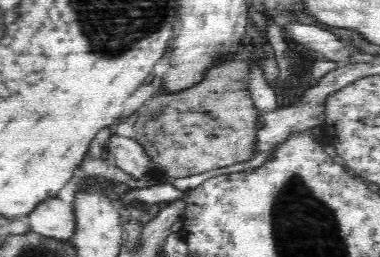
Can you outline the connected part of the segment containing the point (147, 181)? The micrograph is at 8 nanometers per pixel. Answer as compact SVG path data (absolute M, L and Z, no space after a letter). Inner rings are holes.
M84 159L81 165L77 167L76 177L103 177L104 179L113 180L114 182L124 182L130 188L146 188L160 183L170 183L172 179L164 179L164 181L155 180L150 175L142 178L134 178L129 173L122 171L112 159Z

